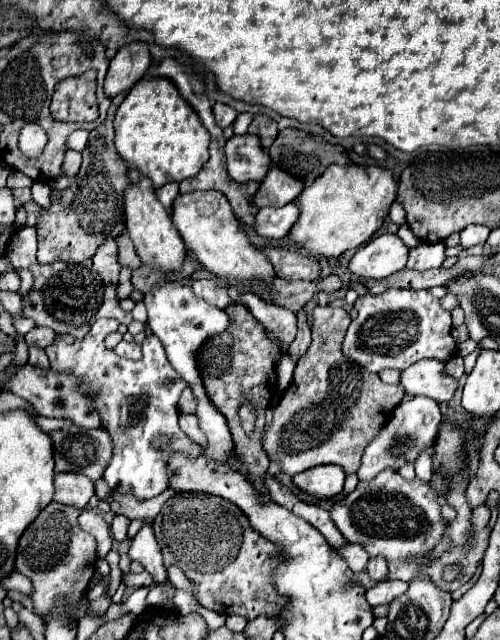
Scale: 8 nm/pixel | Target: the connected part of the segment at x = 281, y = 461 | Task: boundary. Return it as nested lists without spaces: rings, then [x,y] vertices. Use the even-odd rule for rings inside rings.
[[[316,307],[312,313],[312,343],[308,351],[298,359],[294,369],[294,381],[284,393],[280,405],[274,409],[274,421],[268,429],[264,429],[264,451],[268,457],[278,463],[278,467],[296,475],[316,465],[340,465],[346,473],[356,473],[360,467],[360,457],[366,445],[380,433],[380,429],[388,423],[392,411],[400,405],[404,397],[404,389],[400,385],[382,383],[376,373],[366,371],[358,363],[352,363],[342,353],[342,341],[348,325],[352,323],[348,311],[342,307]]]

